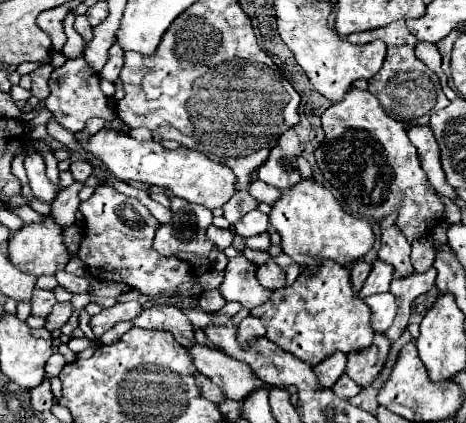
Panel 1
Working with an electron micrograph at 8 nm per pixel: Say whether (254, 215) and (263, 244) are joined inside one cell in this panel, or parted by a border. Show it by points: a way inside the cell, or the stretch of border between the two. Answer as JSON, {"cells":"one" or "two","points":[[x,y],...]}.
{"cells":"two","points":[[244,239],[252,238],[253,236],[258,236],[259,234],[264,234],[265,232],[267,232]]}

